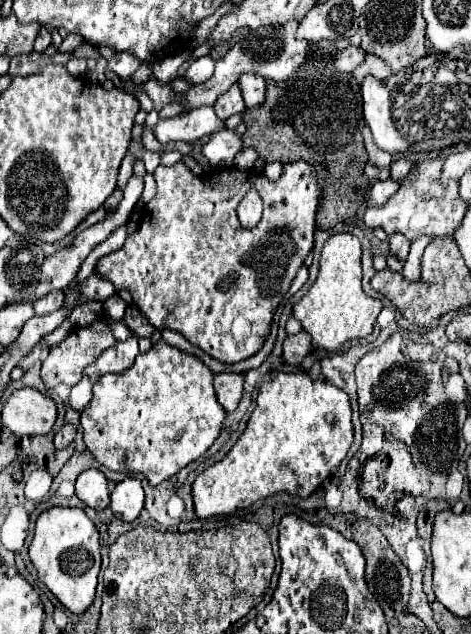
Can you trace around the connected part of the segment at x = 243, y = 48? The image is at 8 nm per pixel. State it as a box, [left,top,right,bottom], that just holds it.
[183,22,309,112]

